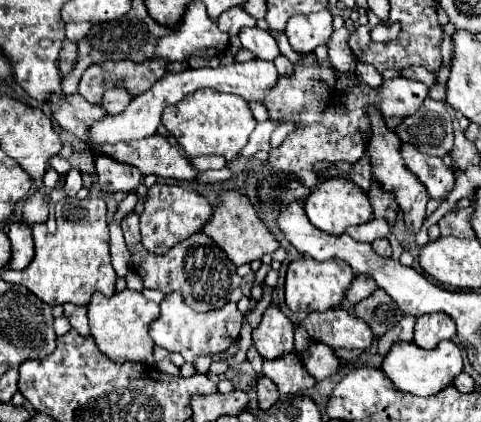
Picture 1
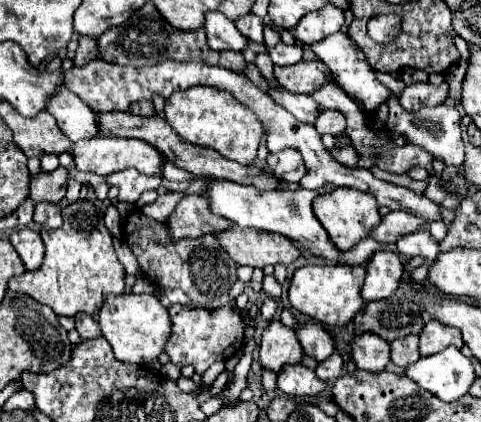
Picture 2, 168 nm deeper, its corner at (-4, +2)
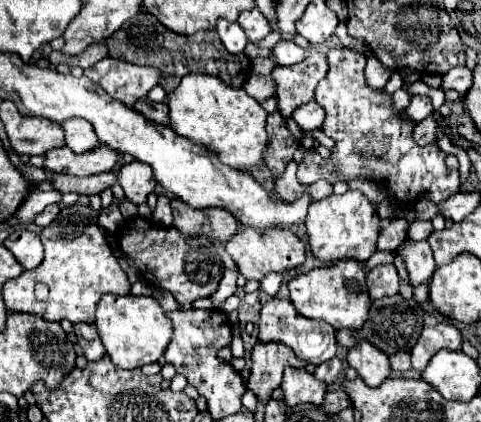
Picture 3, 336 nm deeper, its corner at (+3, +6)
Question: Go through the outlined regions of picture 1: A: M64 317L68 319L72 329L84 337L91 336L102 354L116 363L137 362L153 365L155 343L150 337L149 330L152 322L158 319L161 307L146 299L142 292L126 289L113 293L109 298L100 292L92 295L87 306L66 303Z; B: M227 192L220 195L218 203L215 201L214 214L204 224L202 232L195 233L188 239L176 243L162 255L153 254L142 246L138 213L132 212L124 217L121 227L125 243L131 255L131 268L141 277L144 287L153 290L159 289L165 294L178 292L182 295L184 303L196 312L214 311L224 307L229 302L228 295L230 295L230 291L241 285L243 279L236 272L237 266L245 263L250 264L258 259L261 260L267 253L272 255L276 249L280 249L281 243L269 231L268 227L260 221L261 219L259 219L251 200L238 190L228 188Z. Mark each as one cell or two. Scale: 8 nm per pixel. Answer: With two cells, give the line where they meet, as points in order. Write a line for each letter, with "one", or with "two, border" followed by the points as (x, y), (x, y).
A: two, border (87, 306), (86, 316), (91, 335)
B: two, border (202, 232), (207, 234), (236, 266)

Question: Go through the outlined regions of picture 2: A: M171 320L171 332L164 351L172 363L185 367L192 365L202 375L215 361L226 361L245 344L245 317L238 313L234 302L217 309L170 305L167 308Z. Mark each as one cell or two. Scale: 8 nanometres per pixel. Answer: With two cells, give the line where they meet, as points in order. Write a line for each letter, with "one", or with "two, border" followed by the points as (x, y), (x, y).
A: one

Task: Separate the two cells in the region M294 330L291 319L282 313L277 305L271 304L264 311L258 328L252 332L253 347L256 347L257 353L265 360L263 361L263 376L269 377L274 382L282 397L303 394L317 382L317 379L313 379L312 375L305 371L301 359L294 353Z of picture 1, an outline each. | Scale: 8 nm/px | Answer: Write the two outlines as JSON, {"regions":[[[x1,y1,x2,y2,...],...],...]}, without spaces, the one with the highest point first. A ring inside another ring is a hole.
{"regions":[[[271,304,252,332,253,347,264,360,279,359,294,352,294,326,277,305]],[[294,352,284,354,279,359,263,361,263,376,274,382,282,397,303,394,317,382,305,371,304,364]]]}

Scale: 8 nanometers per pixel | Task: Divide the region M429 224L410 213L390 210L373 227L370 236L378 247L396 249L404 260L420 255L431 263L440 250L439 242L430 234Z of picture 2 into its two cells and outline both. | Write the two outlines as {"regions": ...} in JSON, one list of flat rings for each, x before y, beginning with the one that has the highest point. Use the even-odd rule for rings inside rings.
{"regions":[[[393,211,381,217,380,223,371,230,370,236,380,248,394,249,399,237,407,233,413,233,420,228,427,228,430,222,412,216,410,213]],[[420,228,413,233,407,233,399,237,394,249,406,260,416,256,424,257,426,262,431,263,439,255,439,242,430,234,429,228]]]}

